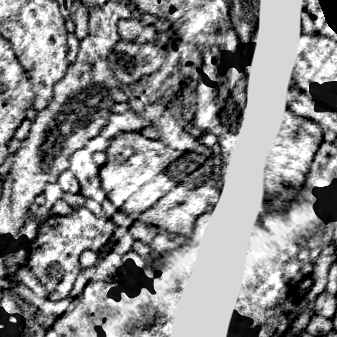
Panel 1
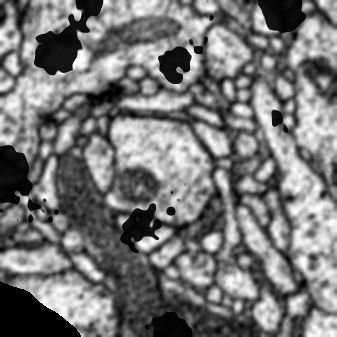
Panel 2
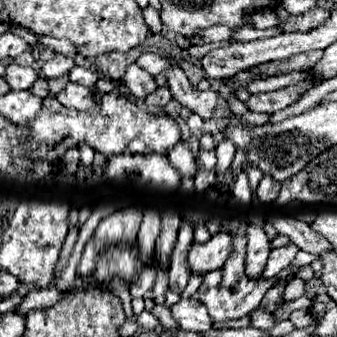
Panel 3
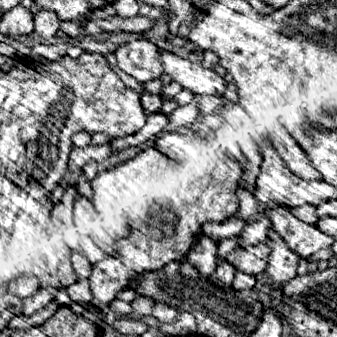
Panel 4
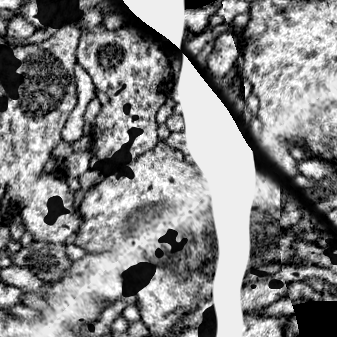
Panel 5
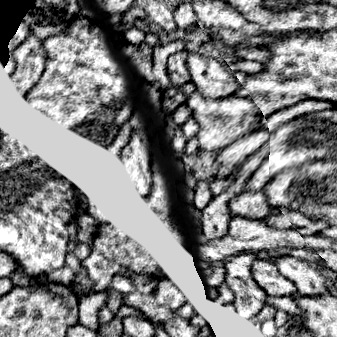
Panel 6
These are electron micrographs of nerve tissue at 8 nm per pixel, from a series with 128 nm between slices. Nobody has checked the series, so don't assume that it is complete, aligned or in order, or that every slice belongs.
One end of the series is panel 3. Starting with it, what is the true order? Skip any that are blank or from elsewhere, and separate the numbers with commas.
3, 6, 4, 2, 1, 5

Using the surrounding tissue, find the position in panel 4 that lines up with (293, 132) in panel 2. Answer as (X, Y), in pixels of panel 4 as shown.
(253, 94)

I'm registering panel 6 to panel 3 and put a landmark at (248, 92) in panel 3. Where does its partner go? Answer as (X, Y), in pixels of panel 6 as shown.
(267, 78)

